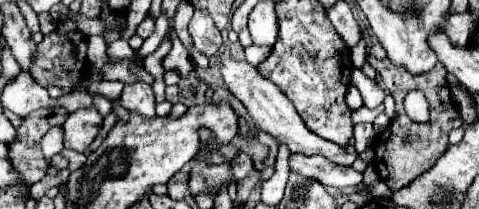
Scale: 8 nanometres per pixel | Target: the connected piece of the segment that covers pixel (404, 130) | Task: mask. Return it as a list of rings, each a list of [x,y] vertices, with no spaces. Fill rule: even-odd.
[[[368,55],[368,63],[378,71],[384,87],[390,91],[390,95],[396,101],[396,119],[392,119],[390,125],[376,139],[374,165],[378,169],[378,175],[382,177],[382,181],[386,181],[392,191],[398,191],[398,189],[406,187],[408,183],[412,183],[418,175],[428,171],[438,161],[438,157],[444,155],[444,151],[450,145],[448,133],[454,127],[460,127],[460,115],[450,97],[450,89],[446,83],[446,69],[442,69],[440,63],[434,65],[434,69],[430,69],[428,73],[420,73],[420,75],[412,75],[408,69],[394,65],[392,61],[388,61],[388,57],[376,59],[376,57]],[[412,89],[418,89],[426,95],[426,99],[430,103],[430,123],[420,125],[420,123],[410,121],[410,117],[406,115],[404,97]]]

